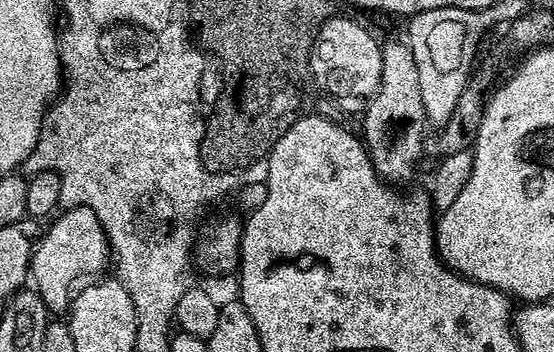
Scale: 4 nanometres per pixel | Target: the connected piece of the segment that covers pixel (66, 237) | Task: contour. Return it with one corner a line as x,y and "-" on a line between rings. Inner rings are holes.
69,207
61,210
48,225
49,227
46,227
35,244
30,279
33,284
36,282
34,290
49,312
67,312
74,298
74,288
77,284
89,277
99,276
101,274
99,271
104,266
109,266
108,238
98,217
94,217
94,209
85,207
-
79,279
84,280
79,281

